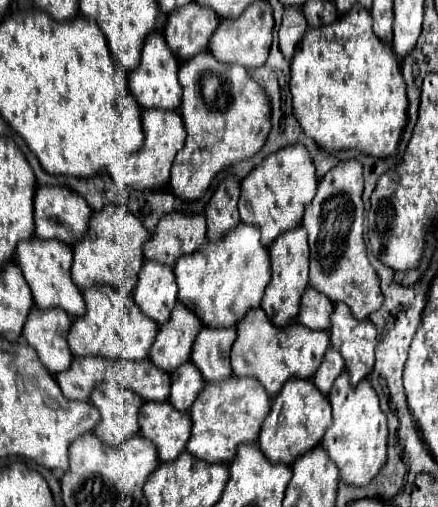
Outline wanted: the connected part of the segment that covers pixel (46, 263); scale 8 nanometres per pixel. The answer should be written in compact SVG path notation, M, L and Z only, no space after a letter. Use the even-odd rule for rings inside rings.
M23 240L17 246L17 262L23 270L23 276L31 288L35 306L39 308L65 308L71 316L83 316L85 314L85 302L81 290L71 282L69 268L71 268L71 246L59 242L59 240Z

